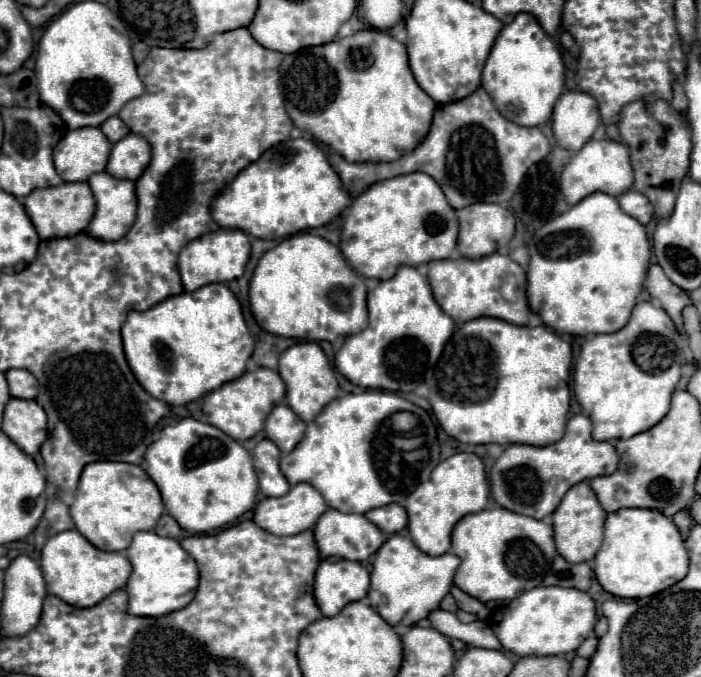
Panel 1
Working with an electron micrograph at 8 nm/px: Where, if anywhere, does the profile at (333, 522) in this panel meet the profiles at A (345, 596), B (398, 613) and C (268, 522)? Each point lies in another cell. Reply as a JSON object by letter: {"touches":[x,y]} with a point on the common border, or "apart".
{"A":{"touches":[351,560]},"B":{"touches":[378,547]},"C":{"touches":[319,517]}}

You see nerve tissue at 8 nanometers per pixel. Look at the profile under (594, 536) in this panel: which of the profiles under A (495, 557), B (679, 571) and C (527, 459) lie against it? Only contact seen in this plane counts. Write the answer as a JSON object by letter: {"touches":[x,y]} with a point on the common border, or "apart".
{"A":{"touches":[554,536]},"B":{"touches":[602,537]},"C":{"touches":[565,493]}}

